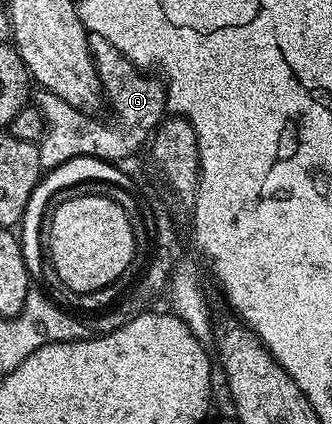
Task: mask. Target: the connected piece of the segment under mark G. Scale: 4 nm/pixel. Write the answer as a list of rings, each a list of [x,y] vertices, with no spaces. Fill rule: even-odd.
[[[90,34],[89,47],[107,106],[113,109],[113,119],[104,122],[97,118],[101,116],[86,116],[71,104],[59,100],[59,96],[49,90],[41,90],[38,98],[36,95],[35,105],[45,118],[46,132],[39,143],[42,171],[53,170],[75,157],[95,157],[105,162],[124,163],[124,158],[131,157],[141,145],[144,147],[150,141],[151,135],[166,117],[165,83],[160,77],[127,60],[127,56],[104,36]]]

